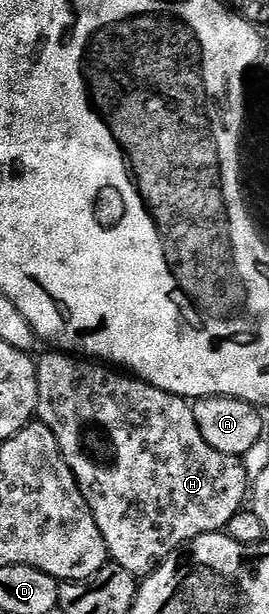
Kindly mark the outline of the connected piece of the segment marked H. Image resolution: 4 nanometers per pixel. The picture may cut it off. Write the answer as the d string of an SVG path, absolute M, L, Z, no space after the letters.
M70 353L50 354L54 355L46 355L43 359L39 358L37 360L37 418L44 425L48 425L48 429L52 429L64 461L68 465L68 469L72 469L78 487L82 491L82 496L88 501L88 509L92 509L92 517L96 517L96 525L100 525L100 533L104 537L106 553L112 562L124 569L128 569L128 573L132 573L135 577L148 576L173 551L187 546L201 535L212 535L221 532L228 525L228 521L232 521L232 517L236 517L236 513L243 510L245 503L242 502L245 499L247 502L248 499L248 476L245 465L242 464L239 456L220 453L220 449L212 449L212 445L208 445L208 441L204 441L204 437L196 425L194 408L181 395L173 395L164 389L154 387L151 383L146 383L143 379L131 377L126 373L119 373L117 370L111 369L98 361L87 361L85 358L75 357Z

